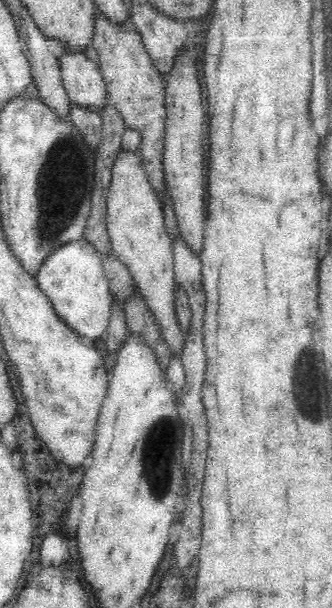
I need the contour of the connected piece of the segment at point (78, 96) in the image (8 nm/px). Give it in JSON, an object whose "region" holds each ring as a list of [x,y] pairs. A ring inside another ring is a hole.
{"region":[[[63,51],[58,67],[70,102],[100,113],[109,99],[99,65],[83,51]]]}

